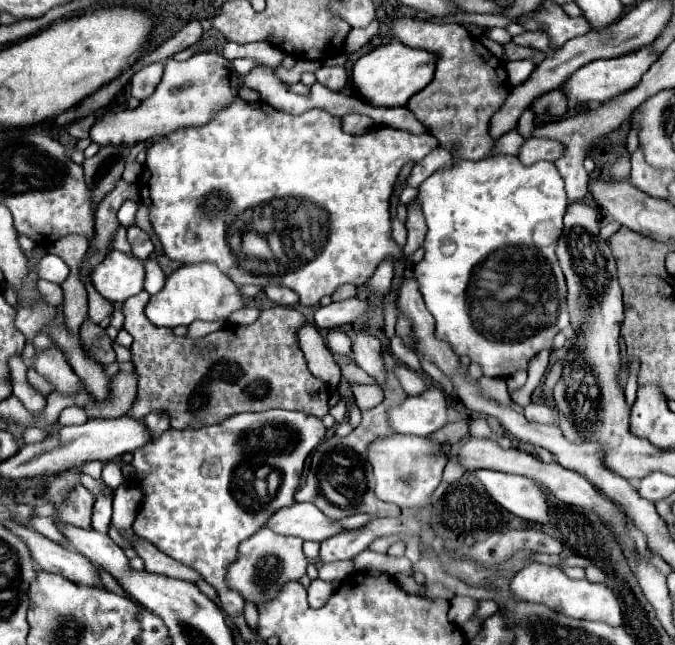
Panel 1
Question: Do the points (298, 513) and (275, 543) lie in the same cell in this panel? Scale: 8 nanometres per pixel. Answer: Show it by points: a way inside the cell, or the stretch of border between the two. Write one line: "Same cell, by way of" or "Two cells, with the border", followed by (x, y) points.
Two cells, with the border (264, 527), (274, 530), (277, 534), (282, 534), (285, 536), (296, 536), (302, 538), (304, 541)

